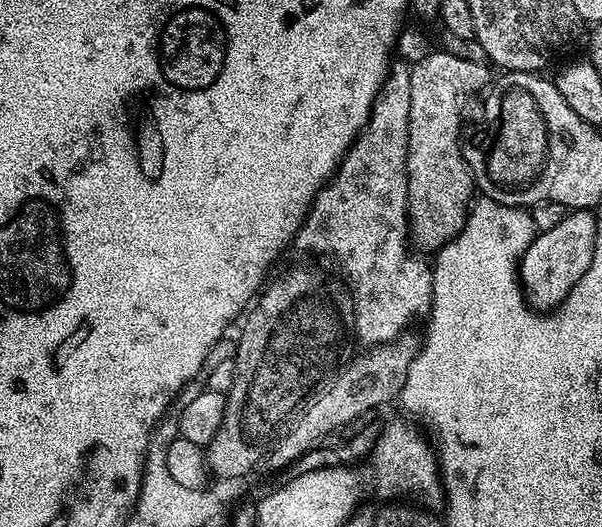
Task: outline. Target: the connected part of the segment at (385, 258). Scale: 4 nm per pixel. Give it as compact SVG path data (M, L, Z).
M395 60L390 66L390 74L382 85L382 92L374 100L374 106L370 112L370 122L362 128L361 133L354 139L349 151L342 157L334 176L322 186L318 194L314 196L314 202L310 204L310 210L302 221L296 234L296 245L299 245L306 253L315 253L318 257L331 257L336 264L342 268L341 276L348 286L354 306L354 324L352 326L353 336L363 341L363 346L373 347L375 345L386 345L390 341L396 341L403 333L411 328L410 324L418 316L429 314L430 306L434 299L434 274L431 266L421 261L423 258L410 257L412 254L412 242L410 235L410 218L407 214L408 207L408 175L406 174L406 160L408 159L408 119L410 118L410 100L412 99L412 79L410 78L411 66L404 62Z

